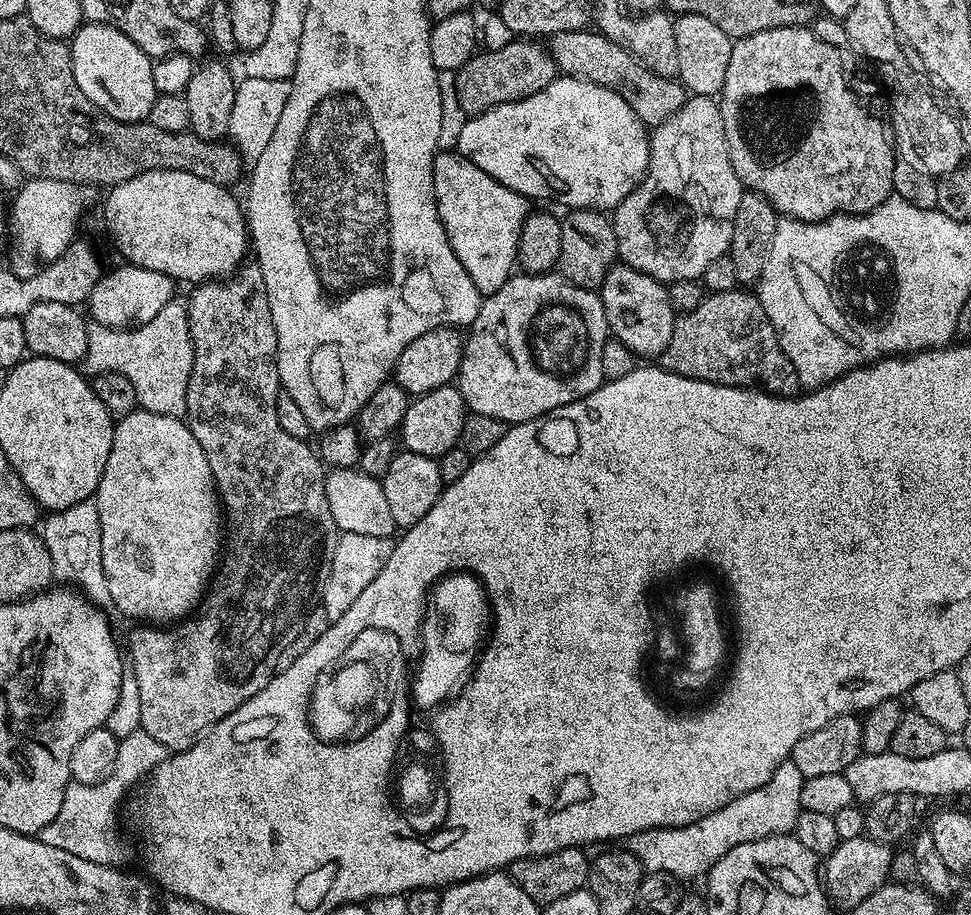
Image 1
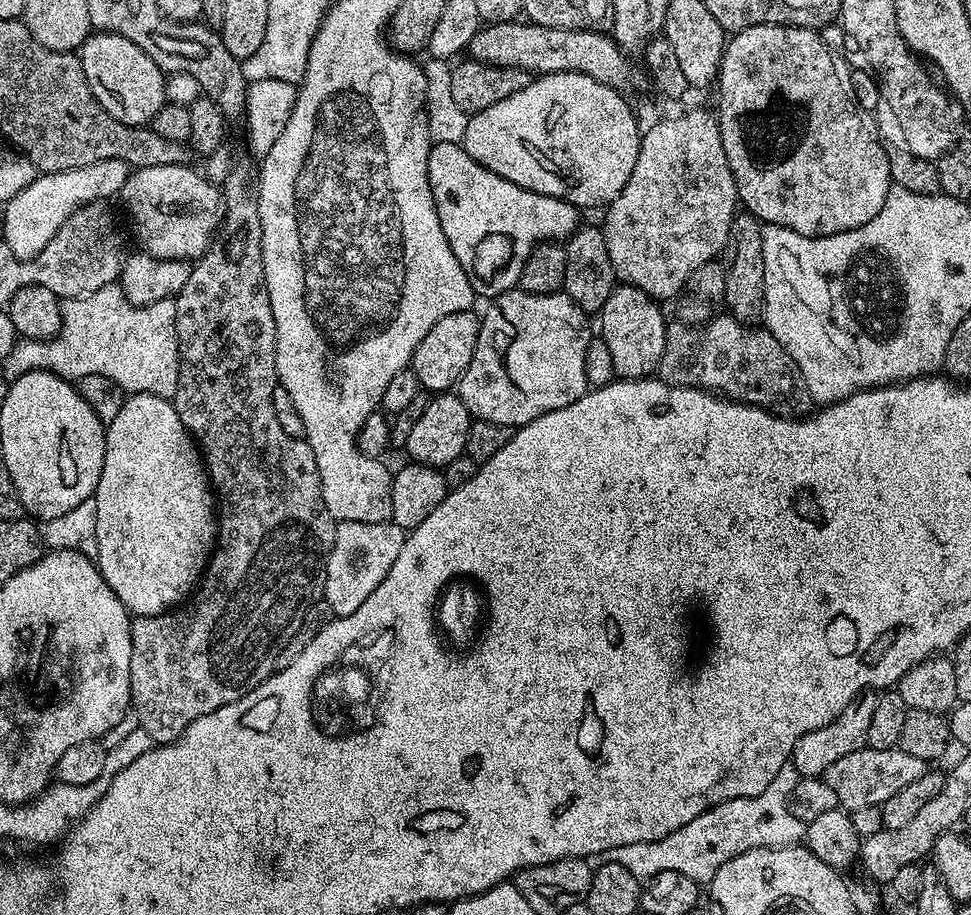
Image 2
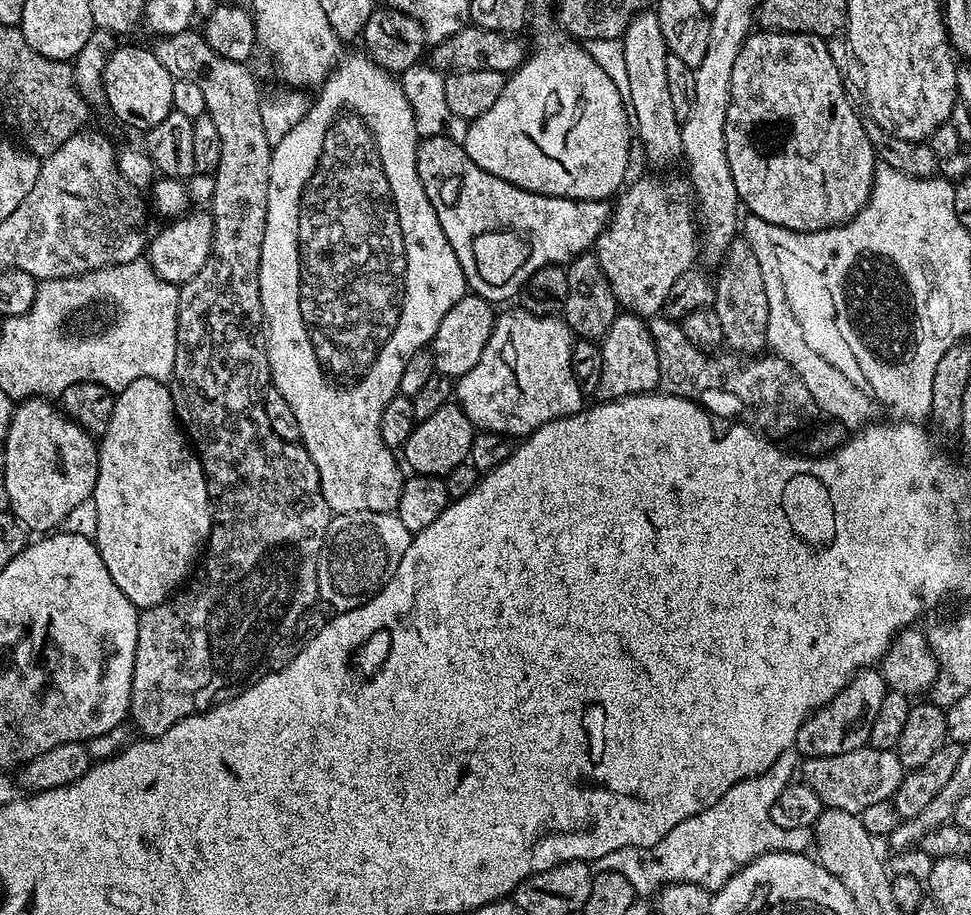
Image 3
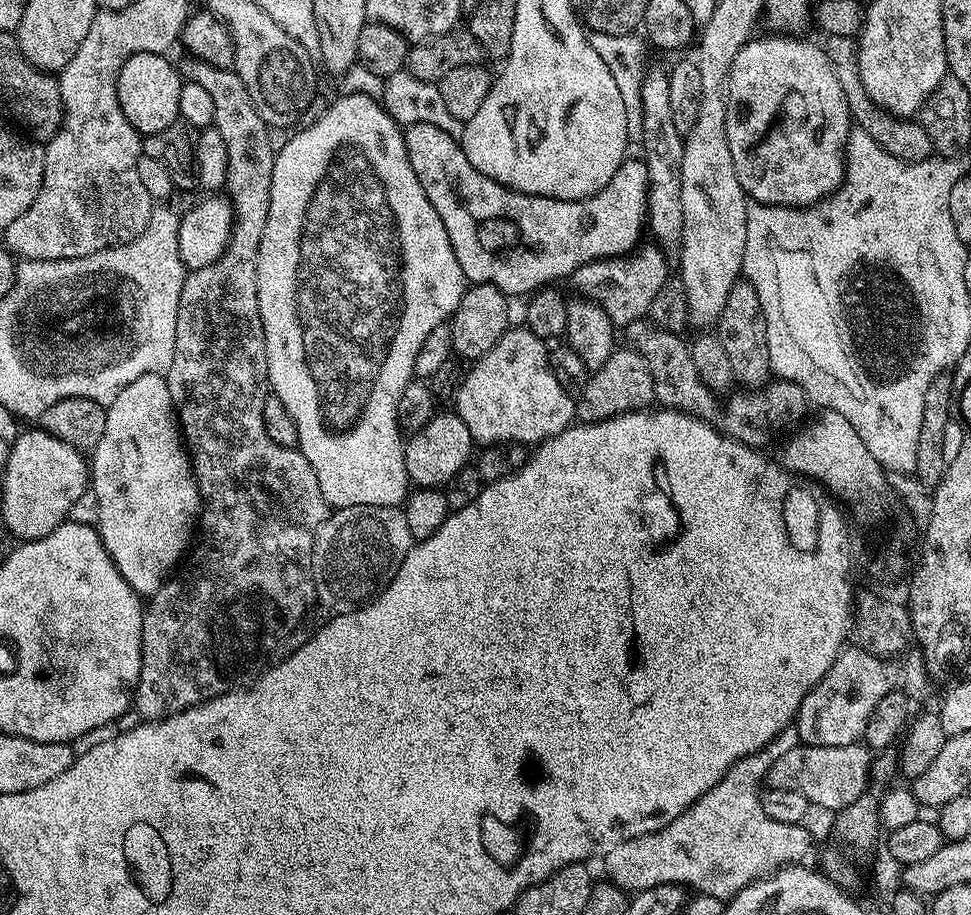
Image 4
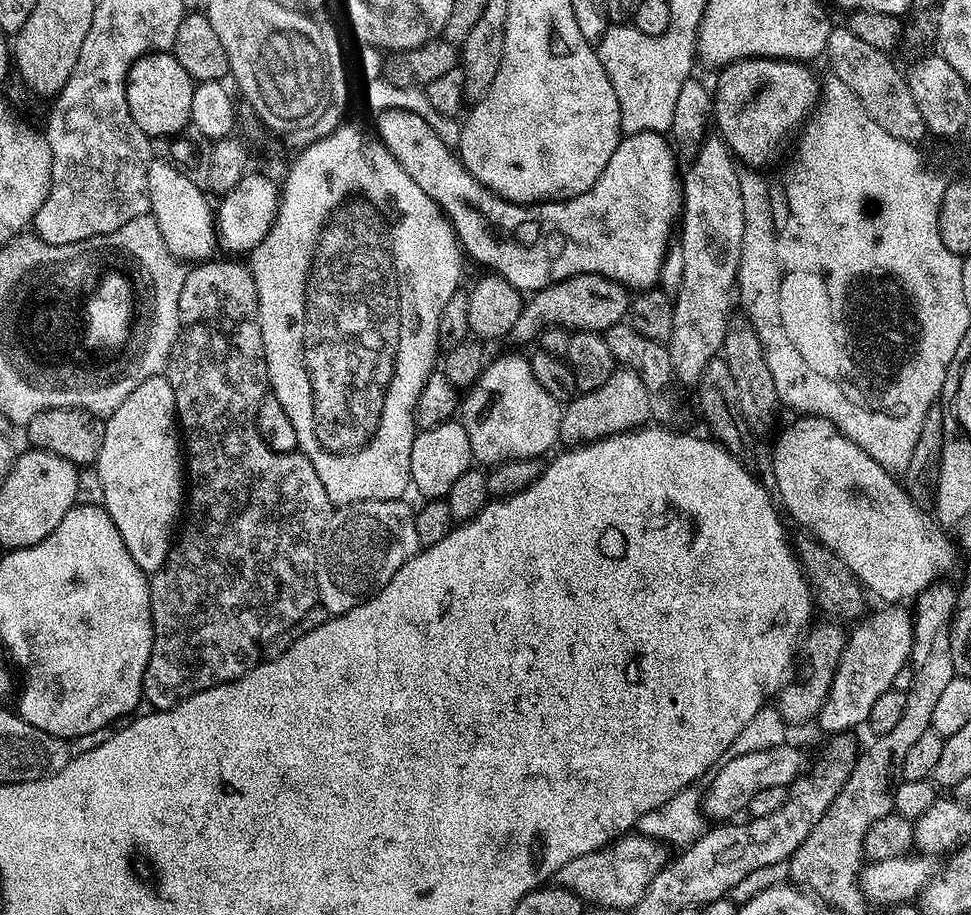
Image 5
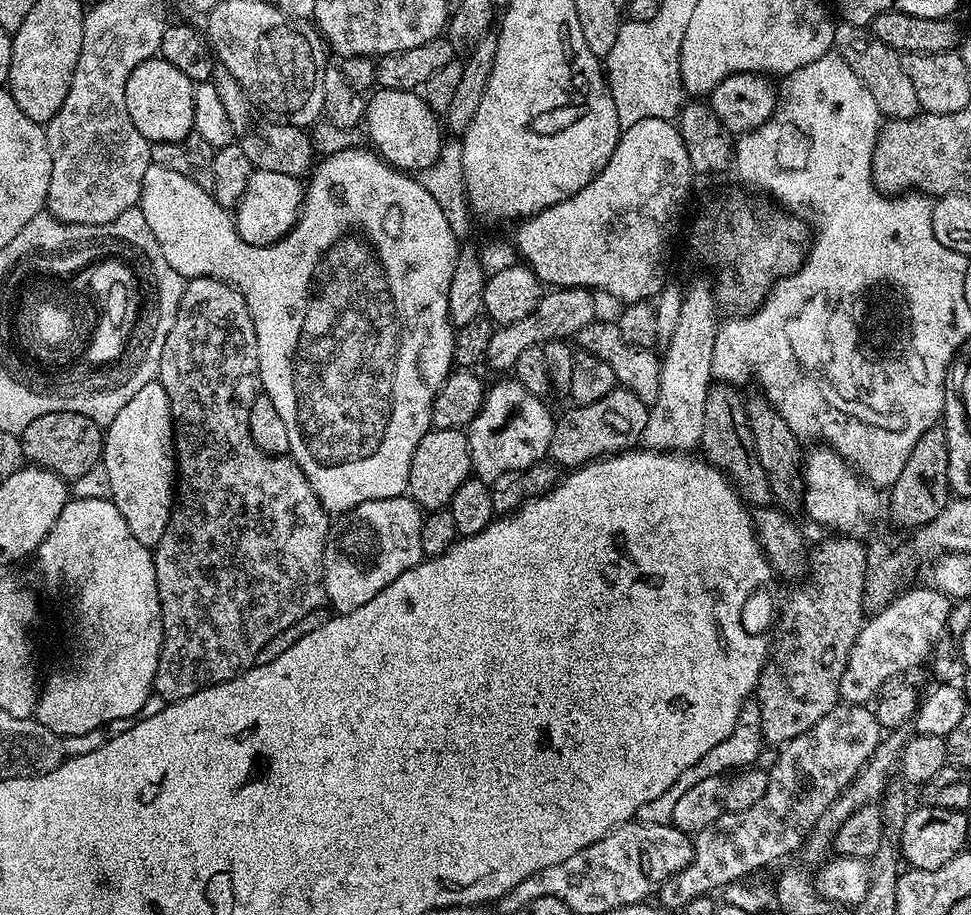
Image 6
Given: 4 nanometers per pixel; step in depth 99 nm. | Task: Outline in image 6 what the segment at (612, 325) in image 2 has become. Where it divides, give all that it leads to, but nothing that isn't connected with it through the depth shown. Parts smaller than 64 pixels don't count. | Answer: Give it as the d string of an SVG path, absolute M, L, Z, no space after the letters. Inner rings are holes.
M616 387L606 398L598 402L568 406L564 413L555 417L548 456L561 469L582 468L593 460L614 456L635 449L640 444L642 430L646 430L649 405L638 398L629 388Z

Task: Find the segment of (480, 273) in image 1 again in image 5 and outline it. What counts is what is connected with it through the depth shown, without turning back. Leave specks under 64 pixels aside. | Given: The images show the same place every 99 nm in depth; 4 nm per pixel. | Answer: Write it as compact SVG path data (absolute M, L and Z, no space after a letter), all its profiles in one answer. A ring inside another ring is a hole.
M386 109L381 111L375 118L376 125L374 130L380 137L380 140L387 145L388 149L394 154L396 161L402 166L402 170L406 170L406 174L410 174L410 178L414 178L414 182L418 182L418 186L422 186L422 190L426 190L426 194L430 194L430 198L438 207L440 207L448 221L452 223L452 229L456 232L456 239L459 240L461 249L469 257L473 256L480 264L485 264L489 273L506 278L506 282L510 282L510 286L514 286L521 294L531 294L540 292L546 286L551 284L560 284L566 278L570 278L574 274L602 274L611 280L617 280L619 284L624 285L629 290L643 290L651 288L660 279L660 271L662 270L662 262L666 258L670 247L670 241L674 236L674 224L672 228L672 219L677 219L678 213L682 208L682 176L678 171L676 173L676 156L673 145L661 133L658 132L639 132L638 134L630 134L621 139L620 144L614 150L614 154L607 162L606 170L598 178L598 182L588 185L586 194L578 194L569 200L557 200L555 202L541 202L539 204L515 204L513 200L506 200L496 192L491 192L486 186L482 186L482 182L478 182L476 176L471 176L464 168L464 160L446 142L442 142L438 134L435 133L434 126L430 124L424 117L411 113L410 110Z

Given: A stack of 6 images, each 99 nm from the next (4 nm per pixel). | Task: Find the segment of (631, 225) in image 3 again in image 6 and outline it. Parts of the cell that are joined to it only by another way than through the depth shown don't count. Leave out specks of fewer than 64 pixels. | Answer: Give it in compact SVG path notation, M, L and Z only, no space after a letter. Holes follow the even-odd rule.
M556 288L543 293L538 306L522 322L505 324L497 327L490 338L490 346L486 350L484 360L492 368L515 369L518 358L525 350L539 348L552 340L574 338L582 330L582 326L591 324L597 319L597 297L587 288Z

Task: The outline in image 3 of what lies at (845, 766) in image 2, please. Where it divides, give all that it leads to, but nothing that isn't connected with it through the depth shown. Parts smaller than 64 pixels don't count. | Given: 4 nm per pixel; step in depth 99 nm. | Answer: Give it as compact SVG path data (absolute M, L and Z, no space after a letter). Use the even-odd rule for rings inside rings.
M865 746L850 750L850 754L807 757L802 764L802 780L810 786L810 790L814 790L814 794L818 794L825 808L837 808L858 814L874 802L891 800L905 771L895 751Z

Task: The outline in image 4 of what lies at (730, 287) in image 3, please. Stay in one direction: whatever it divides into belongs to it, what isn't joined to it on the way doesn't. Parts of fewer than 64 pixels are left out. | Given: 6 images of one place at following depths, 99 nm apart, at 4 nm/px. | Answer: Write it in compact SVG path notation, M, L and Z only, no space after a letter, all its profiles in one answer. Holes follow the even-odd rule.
M737 282L722 306L718 321L718 335L726 354L730 357L730 370L737 385L748 390L764 387L773 375L770 366L770 346L766 342L766 314L758 302L758 290L747 282Z

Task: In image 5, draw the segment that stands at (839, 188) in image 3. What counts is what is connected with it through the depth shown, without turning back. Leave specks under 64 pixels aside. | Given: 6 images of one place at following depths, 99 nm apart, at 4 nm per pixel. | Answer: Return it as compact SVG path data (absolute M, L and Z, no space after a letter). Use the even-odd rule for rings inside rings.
M752 56L749 60L735 60L719 69L720 77L716 80L716 88L714 84L712 102L714 124L720 127L717 128L718 135L728 143L728 149L741 165L763 169L763 164L775 158L784 139L817 111L822 84L808 68L811 67L799 60Z

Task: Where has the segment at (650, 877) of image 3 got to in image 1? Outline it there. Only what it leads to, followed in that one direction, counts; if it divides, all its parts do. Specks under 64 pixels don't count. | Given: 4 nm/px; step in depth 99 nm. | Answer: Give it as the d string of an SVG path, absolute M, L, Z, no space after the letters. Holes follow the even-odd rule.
M790 758L786 759L778 770L774 770L774 778L770 778L766 786L750 790L750 794L742 794L742 798L734 798L734 802L722 806L722 810L714 810L714 814L698 818L698 822L677 828L655 828L629 836L626 847L640 860L640 867L645 873L665 872L682 882L689 882L695 876L703 877L716 865L718 858L722 858L722 854L730 854L734 846L791 833L802 810L800 799L804 782L798 766L794 766Z

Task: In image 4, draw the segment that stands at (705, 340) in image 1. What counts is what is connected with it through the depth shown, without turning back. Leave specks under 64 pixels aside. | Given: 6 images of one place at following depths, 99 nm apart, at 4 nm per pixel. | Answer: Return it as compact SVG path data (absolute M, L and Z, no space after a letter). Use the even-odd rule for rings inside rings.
M648 318L630 322L626 326L626 332L627 343L638 354L642 354L642 358L646 358L646 366L650 366L652 376L656 379L656 400L664 403L661 405L665 409L685 412L688 416L698 418L703 424L709 424L731 440L757 450L767 449L767 444L775 436L782 435L787 428L795 429L805 419L803 416L807 414L808 408L810 409L809 398L802 386L789 380L772 378L762 388L733 391L727 397L728 412L724 412L720 405L721 397L711 392L706 382L702 382L702 378L698 378L698 370L694 370L692 361L692 349L689 341L683 340L683 335L660 328Z

